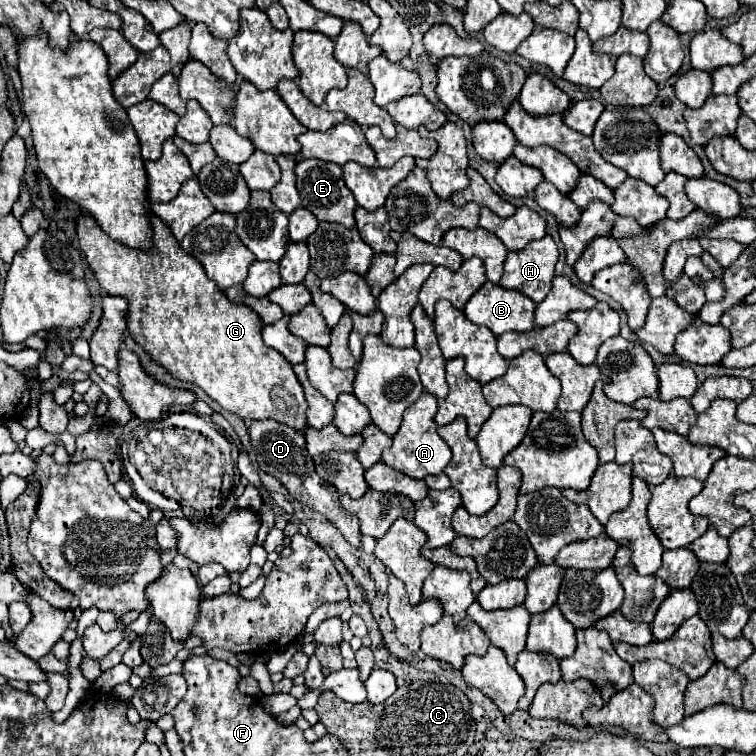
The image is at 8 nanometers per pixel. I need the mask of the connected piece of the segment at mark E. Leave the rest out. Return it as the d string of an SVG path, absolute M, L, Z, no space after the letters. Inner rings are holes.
M303 158L295 166L295 174L297 174L297 190L301 194L303 208L307 208L321 222L339 222L347 228L355 226L353 212L357 208L357 202L343 182L341 166L333 162L321 162L315 158Z

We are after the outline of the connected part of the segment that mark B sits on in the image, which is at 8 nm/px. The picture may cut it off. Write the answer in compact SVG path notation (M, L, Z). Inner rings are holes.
M485 282L465 306L465 316L479 326L487 326L495 336L505 332L529 332L533 328L535 302L527 296Z

